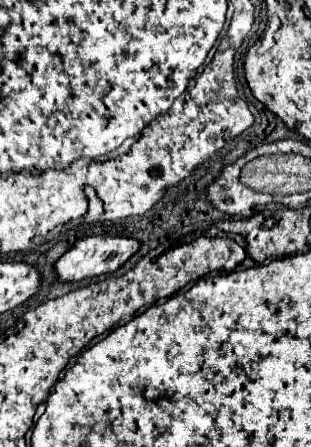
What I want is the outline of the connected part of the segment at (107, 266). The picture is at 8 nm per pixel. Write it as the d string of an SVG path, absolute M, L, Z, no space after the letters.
M89 236L79 240L71 250L67 250L57 262L55 262L55 274L61 282L81 282L87 278L95 278L101 274L115 272L125 260L131 258L131 254L139 248L139 242L133 238L121 238L121 236Z

